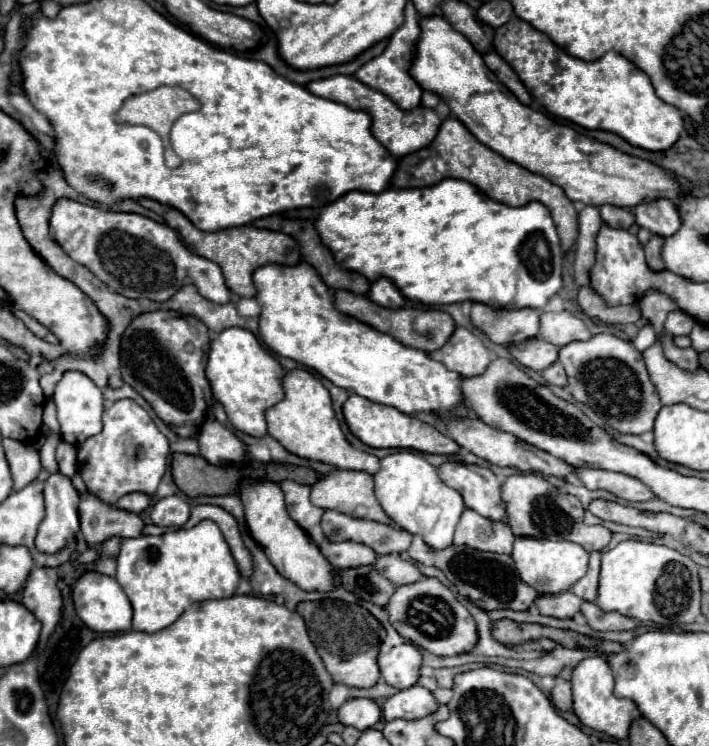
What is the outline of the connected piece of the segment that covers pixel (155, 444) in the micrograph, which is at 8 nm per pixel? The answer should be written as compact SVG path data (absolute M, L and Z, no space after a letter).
M128 398L110 404L104 410L102 422L102 432L78 446L80 474L88 490L110 504L130 492L144 492L154 496L166 472L170 454L166 436L156 428L146 410Z

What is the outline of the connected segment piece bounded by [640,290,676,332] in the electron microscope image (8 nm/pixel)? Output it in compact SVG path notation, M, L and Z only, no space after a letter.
M654 290L646 292L646 296L640 300L642 316L652 322L656 332L662 332L662 324L666 320L666 314L674 308L676 308L676 304L666 294L660 294L660 292L654 292Z

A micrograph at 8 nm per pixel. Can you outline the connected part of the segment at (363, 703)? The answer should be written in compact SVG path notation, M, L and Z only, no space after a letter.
M352 698L338 708L338 720L344 726L354 726L358 730L372 728L382 718L380 706L368 698Z

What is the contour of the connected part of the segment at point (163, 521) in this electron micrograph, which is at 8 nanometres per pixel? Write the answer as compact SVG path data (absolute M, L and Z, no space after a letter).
M168 496L154 504L150 518L158 526L184 526L190 518L190 506L180 496Z

